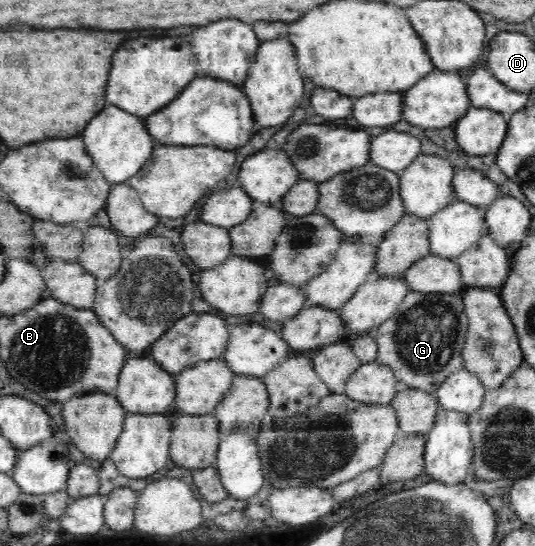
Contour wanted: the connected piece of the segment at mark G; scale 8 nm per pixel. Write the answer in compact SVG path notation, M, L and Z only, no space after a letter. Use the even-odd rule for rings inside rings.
M410 290L393 317L372 332L378 346L376 360L393 370L399 392L409 388L435 394L449 375L465 367L461 353L468 327L461 297L451 292Z

